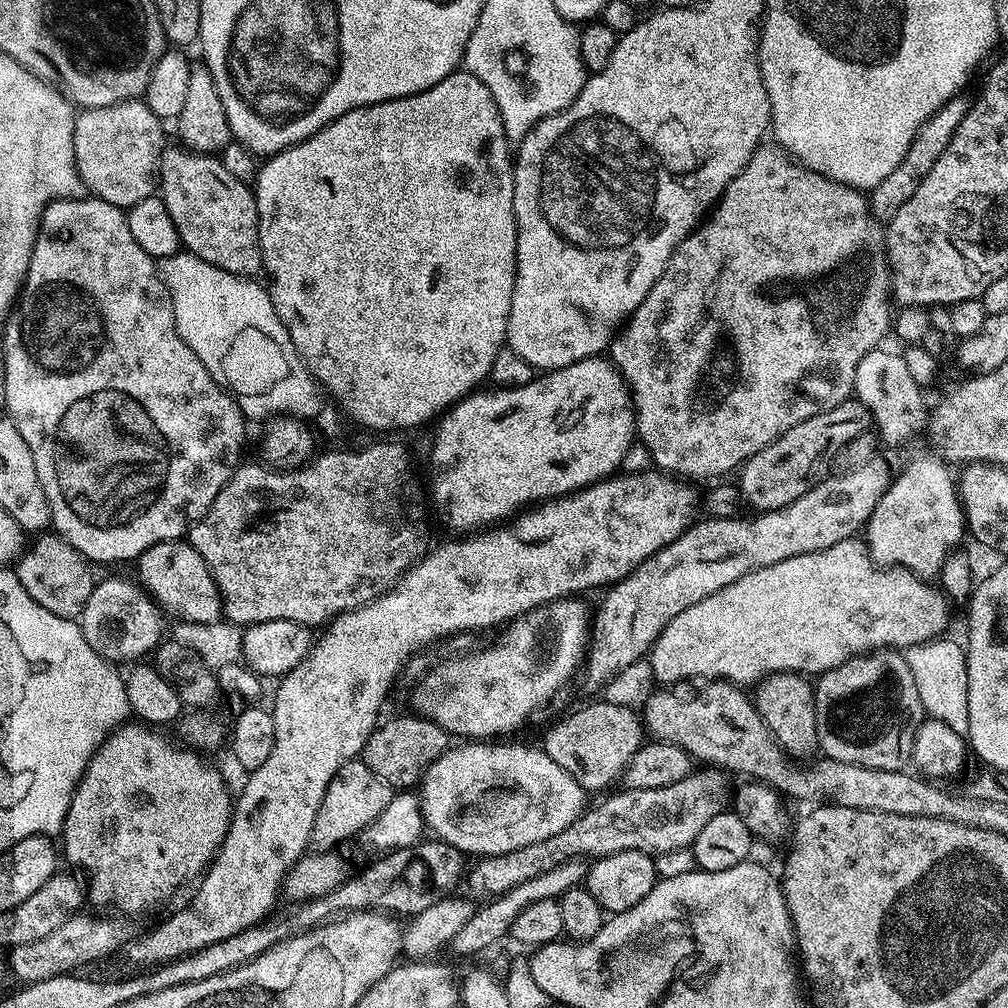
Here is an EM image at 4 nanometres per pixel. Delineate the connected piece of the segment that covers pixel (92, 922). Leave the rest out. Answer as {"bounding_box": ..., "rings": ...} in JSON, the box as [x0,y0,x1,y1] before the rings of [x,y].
{"bounding_box":[11,916,129,984],"rings":[[[71,916],[54,934],[46,934],[38,942],[23,944],[11,949],[12,972],[24,984],[33,984],[46,978],[67,976],[73,970],[80,970],[83,964],[104,960],[111,952],[116,952],[129,939],[128,932],[116,920],[103,920],[100,916]]]}

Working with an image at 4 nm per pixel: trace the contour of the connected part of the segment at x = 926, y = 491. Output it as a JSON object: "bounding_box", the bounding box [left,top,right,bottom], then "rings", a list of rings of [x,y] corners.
{"bounding_box":[866,459,966,578],"rings":[[[935,459],[916,460],[906,465],[904,472],[897,471],[886,494],[874,506],[866,525],[866,543],[877,565],[908,568],[918,577],[936,578],[948,552],[966,536],[957,481],[948,473],[949,465]]]}

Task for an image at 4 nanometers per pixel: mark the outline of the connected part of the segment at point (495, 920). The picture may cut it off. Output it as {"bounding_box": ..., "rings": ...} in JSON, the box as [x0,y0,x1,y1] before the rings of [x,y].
{"bounding_box":[450,856,587,956],"rings":[[[576,856],[573,860],[567,860],[565,864],[554,866],[554,870],[546,870],[538,874],[538,878],[530,878],[530,882],[522,882],[514,886],[509,892],[501,892],[488,905],[477,907],[476,913],[458,930],[458,934],[450,943],[451,950],[460,956],[472,956],[475,952],[484,952],[491,944],[499,942],[503,936],[509,935],[514,918],[536,901],[557,899],[563,892],[571,888],[583,885],[587,877],[587,861],[583,856]]]}

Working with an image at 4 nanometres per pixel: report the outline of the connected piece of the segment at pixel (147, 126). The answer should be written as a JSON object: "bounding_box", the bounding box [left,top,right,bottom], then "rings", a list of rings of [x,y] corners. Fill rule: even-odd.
{"bounding_box":[74,99,165,210],"rings":[[[143,99],[123,100],[114,106],[85,108],[76,117],[74,126],[74,154],[78,174],[84,179],[84,187],[97,200],[105,200],[125,210],[133,208],[142,198],[153,195],[158,188],[160,156],[164,153],[165,121],[158,119],[154,110]]]}

